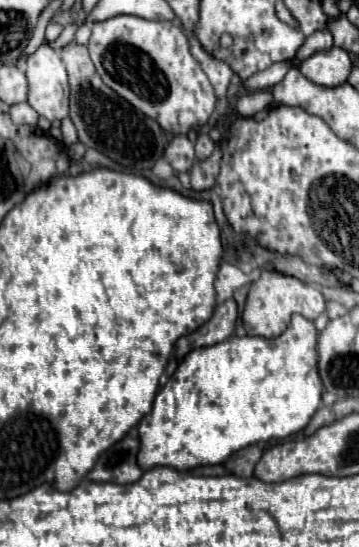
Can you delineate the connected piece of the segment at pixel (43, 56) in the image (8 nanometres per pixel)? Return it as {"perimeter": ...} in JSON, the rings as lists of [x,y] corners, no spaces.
{"perimeter":[[[37,48],[27,58],[29,106],[47,120],[69,116],[69,82],[65,66],[53,48]]]}

